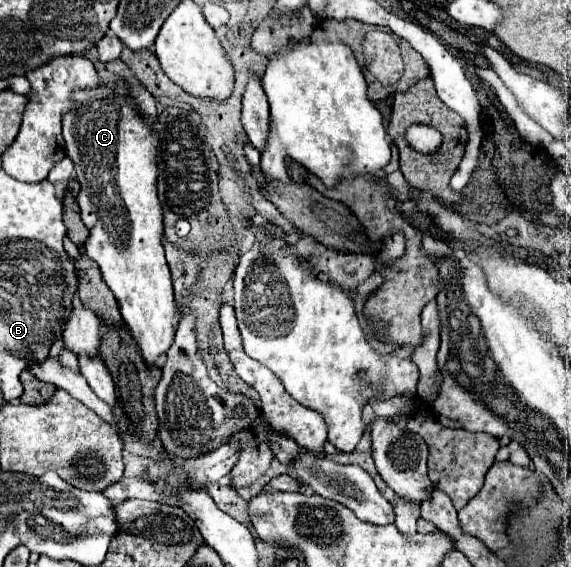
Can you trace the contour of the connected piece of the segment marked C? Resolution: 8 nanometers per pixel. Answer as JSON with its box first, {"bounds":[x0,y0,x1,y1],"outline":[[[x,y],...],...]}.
{"bounds":[63,80,175,364],"outline":[[[121,80],[115,88],[109,84],[99,84],[97,88],[77,88],[71,94],[73,106],[63,114],[63,138],[65,154],[75,164],[75,174],[81,184],[77,194],[77,204],[81,208],[81,218],[89,230],[89,238],[83,248],[89,258],[93,258],[107,286],[113,290],[125,324],[131,328],[139,350],[147,364],[155,364],[161,354],[165,354],[175,338],[175,300],[169,266],[165,262],[163,250],[163,208],[157,198],[157,142],[159,134],[155,128],[145,124],[143,114],[137,110],[129,98],[127,82]]]}

